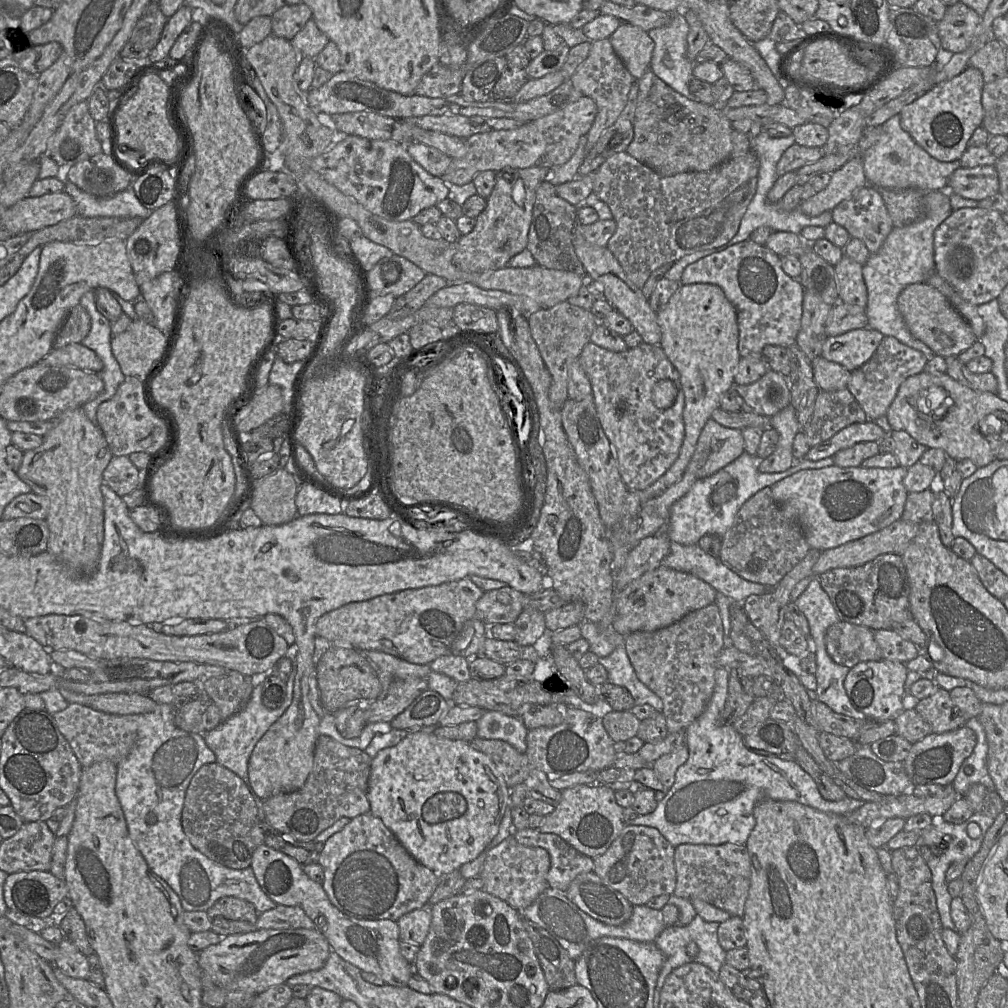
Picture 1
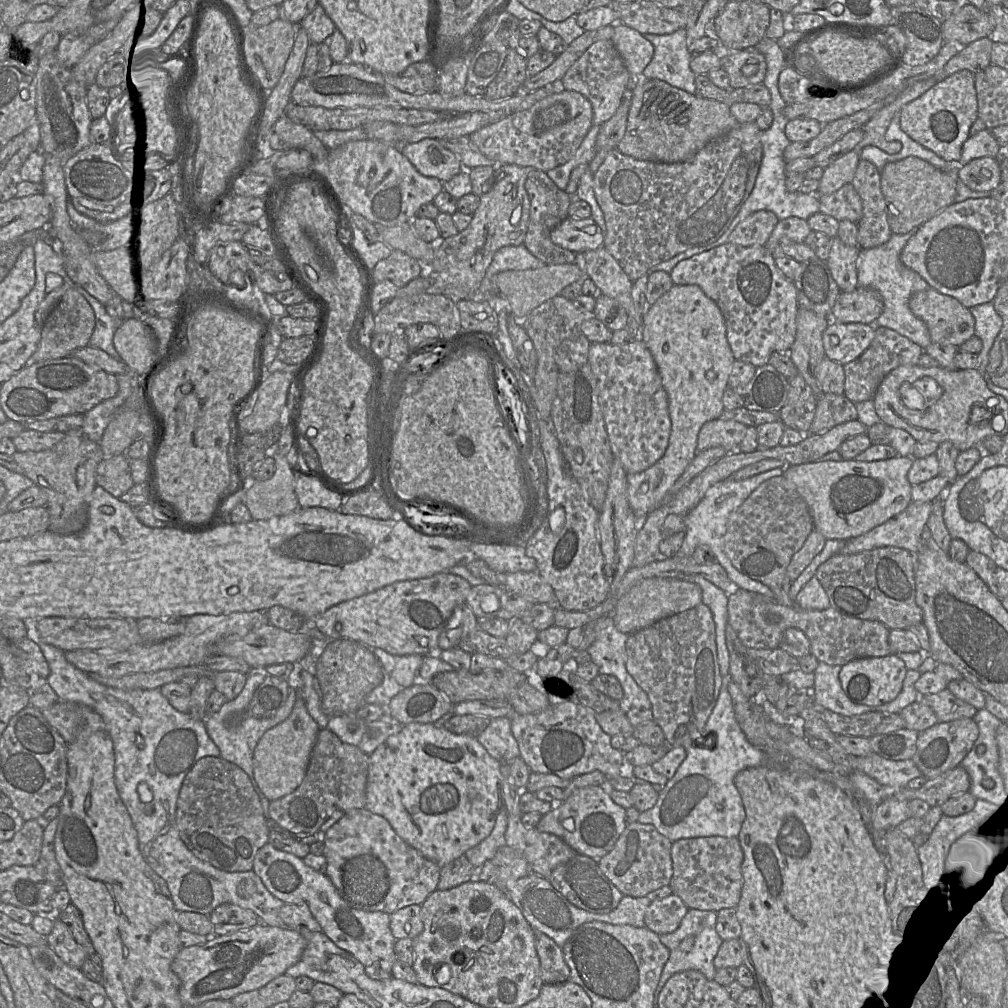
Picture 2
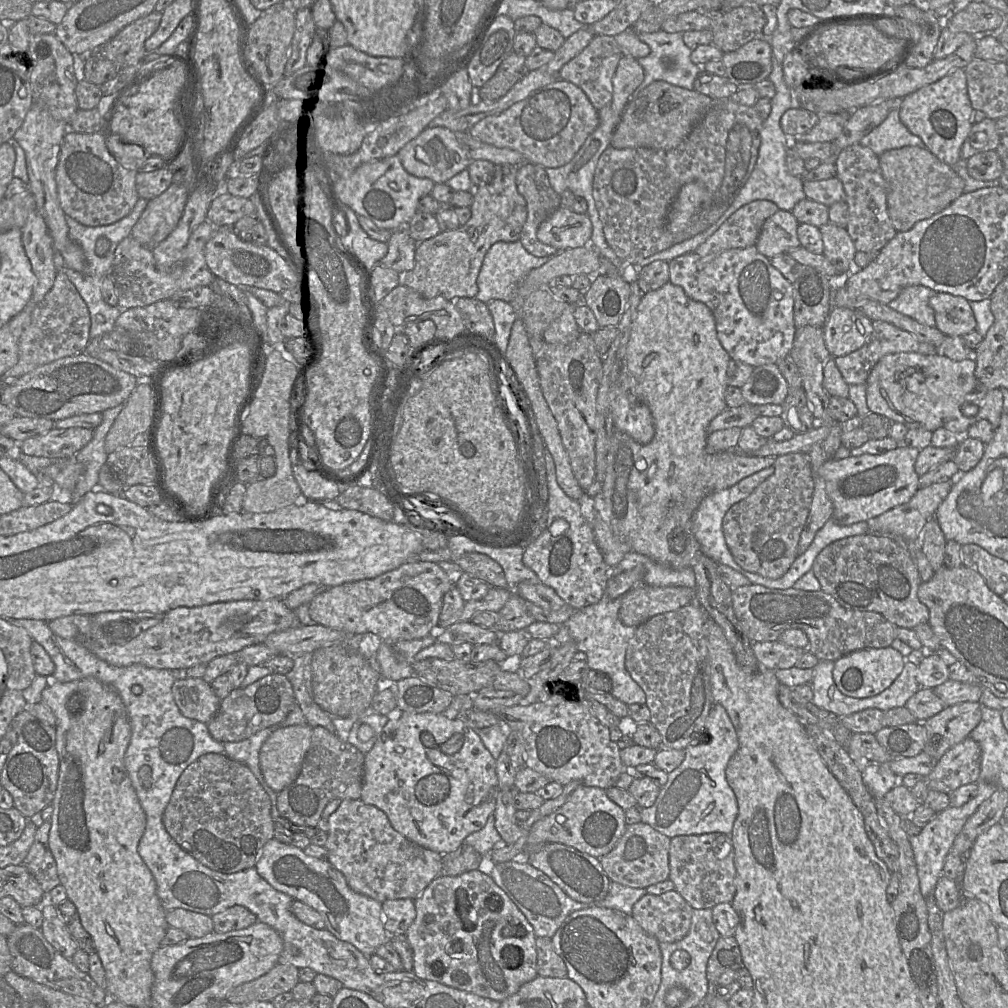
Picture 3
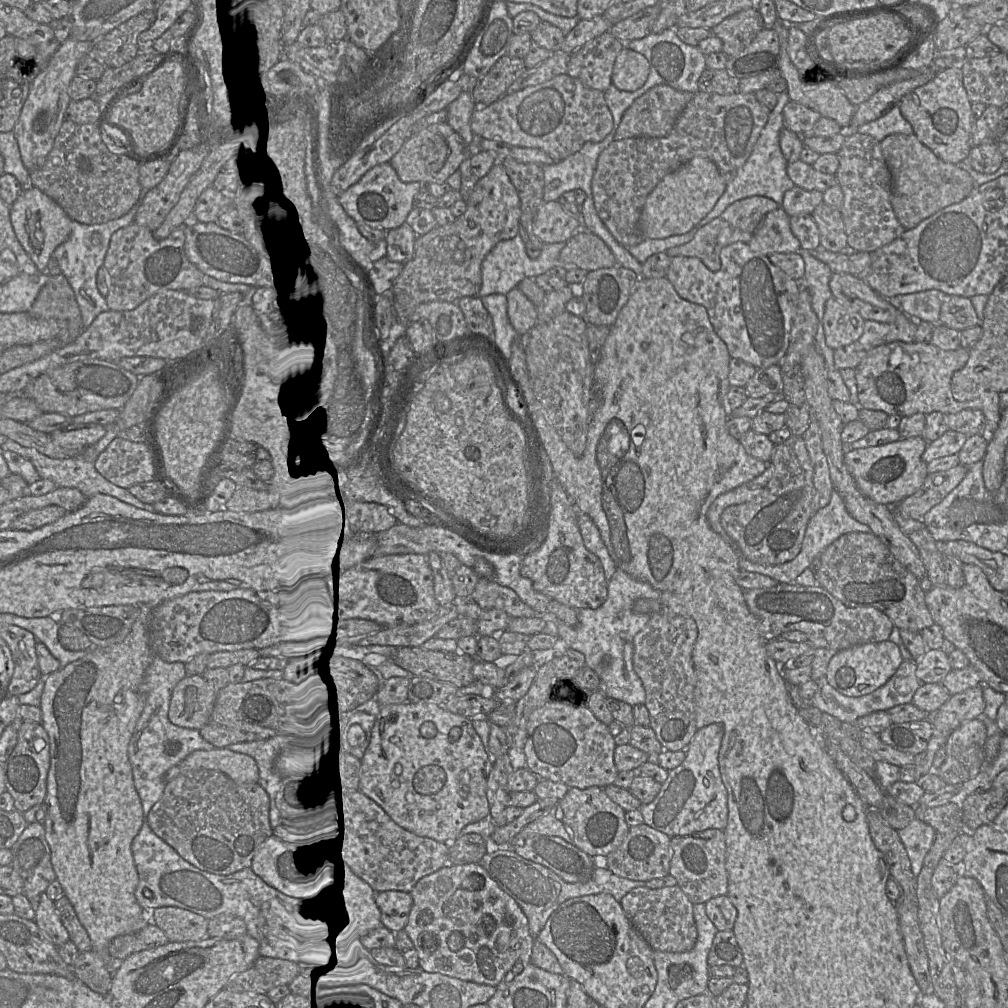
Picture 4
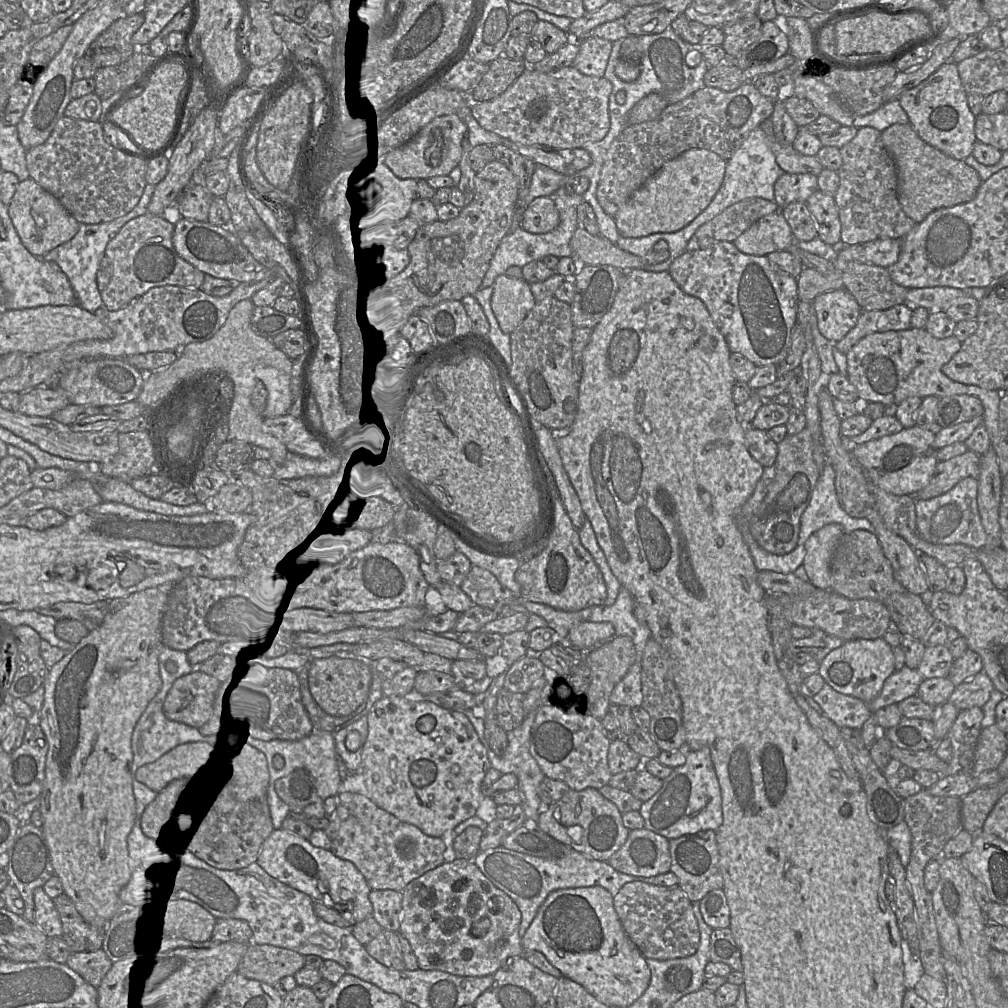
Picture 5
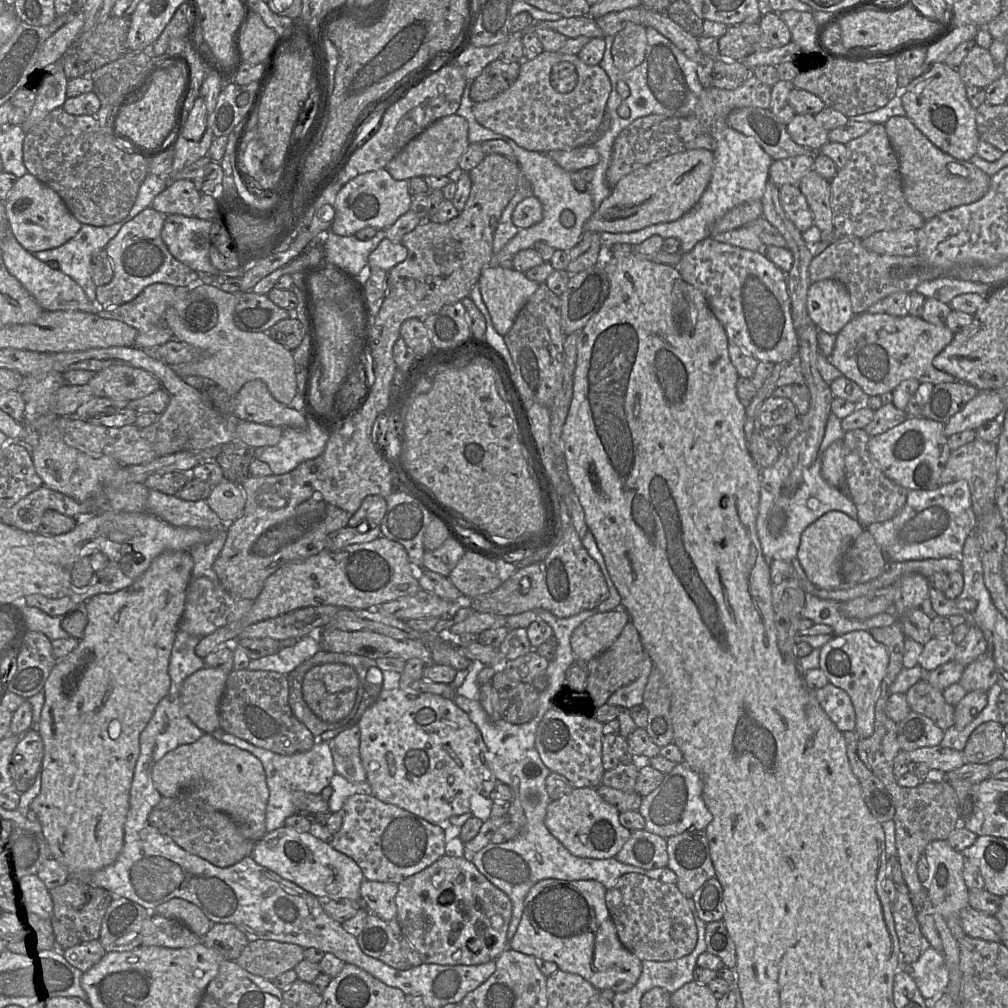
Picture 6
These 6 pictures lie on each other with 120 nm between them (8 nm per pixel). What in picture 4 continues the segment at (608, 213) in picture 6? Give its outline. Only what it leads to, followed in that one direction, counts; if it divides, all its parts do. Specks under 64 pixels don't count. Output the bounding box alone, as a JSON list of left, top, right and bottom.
[639,157,726,239]

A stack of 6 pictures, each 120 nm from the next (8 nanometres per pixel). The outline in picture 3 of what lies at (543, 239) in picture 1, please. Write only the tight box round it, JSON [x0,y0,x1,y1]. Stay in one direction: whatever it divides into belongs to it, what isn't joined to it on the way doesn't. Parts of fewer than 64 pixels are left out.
[516,163,561,257]

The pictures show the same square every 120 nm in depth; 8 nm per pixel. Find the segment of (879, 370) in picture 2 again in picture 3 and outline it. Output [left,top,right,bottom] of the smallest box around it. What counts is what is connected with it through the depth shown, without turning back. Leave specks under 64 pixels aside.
[834,320,920,385]

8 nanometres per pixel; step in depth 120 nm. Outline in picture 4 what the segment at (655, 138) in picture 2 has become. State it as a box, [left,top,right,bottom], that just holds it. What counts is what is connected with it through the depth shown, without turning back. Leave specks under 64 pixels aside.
[614,84,694,140]

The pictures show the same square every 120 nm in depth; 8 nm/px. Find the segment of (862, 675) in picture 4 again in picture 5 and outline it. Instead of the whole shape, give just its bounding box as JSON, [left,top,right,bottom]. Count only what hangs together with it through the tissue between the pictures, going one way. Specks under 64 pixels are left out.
[818,638,895,702]

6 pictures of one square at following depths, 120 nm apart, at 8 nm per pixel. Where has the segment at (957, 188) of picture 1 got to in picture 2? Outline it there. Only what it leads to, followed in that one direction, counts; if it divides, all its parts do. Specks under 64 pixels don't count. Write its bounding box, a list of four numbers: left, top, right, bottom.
[957,157,1001,191]

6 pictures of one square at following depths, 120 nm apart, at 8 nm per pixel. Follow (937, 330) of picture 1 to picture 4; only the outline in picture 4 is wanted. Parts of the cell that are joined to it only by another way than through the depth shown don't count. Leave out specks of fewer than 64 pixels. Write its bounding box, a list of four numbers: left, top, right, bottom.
[940,295,980,331]

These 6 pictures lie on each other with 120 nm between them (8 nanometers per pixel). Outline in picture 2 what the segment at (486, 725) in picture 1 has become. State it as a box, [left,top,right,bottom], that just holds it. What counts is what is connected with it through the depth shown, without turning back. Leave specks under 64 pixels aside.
[477,717,520,763]

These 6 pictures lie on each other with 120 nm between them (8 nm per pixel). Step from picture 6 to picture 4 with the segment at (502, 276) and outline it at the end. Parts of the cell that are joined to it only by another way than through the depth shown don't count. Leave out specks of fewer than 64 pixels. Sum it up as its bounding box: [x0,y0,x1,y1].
[506,287,537,336]

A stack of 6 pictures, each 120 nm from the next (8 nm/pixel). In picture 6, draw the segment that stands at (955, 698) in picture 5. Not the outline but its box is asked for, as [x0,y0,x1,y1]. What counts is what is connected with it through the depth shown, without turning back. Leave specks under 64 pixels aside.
[959,652,997,692]

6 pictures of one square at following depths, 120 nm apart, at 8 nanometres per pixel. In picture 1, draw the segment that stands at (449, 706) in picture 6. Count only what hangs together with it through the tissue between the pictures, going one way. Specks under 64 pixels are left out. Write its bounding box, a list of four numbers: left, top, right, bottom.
[367,731,510,875]

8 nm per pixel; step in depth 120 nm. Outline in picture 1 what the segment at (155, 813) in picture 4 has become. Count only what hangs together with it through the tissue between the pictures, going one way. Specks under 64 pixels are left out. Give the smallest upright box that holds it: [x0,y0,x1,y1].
[181,762,266,869]

